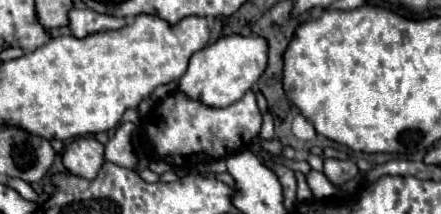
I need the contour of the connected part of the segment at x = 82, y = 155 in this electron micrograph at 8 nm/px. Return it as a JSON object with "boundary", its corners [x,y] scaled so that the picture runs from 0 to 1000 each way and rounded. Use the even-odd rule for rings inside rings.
{"boundary":[[[172,645],[145,692],[145,776],[172,822],[209,841],[236,766],[236,682],[218,645]]]}

